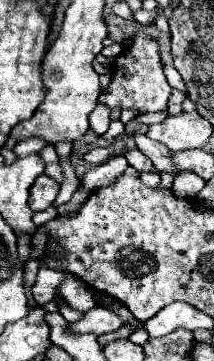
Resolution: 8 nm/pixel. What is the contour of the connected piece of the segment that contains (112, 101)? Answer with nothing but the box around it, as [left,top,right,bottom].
[101,32,171,112]

